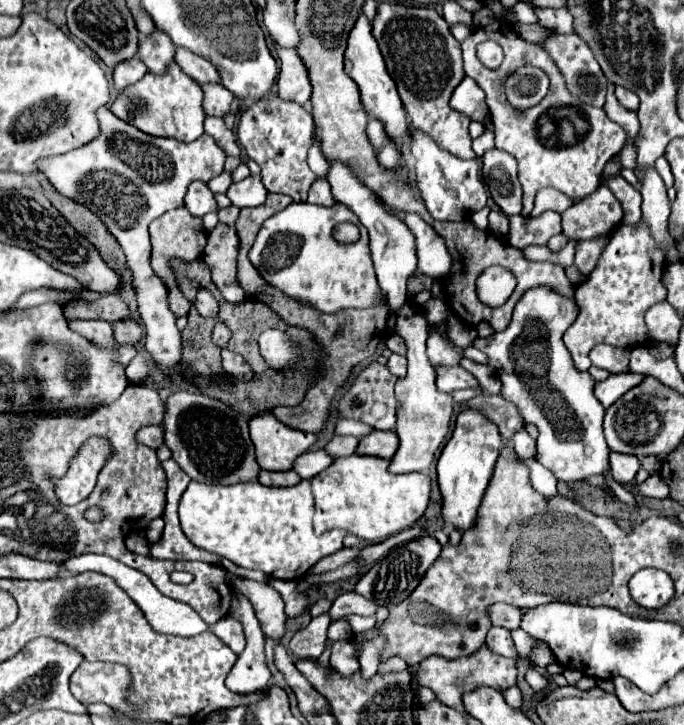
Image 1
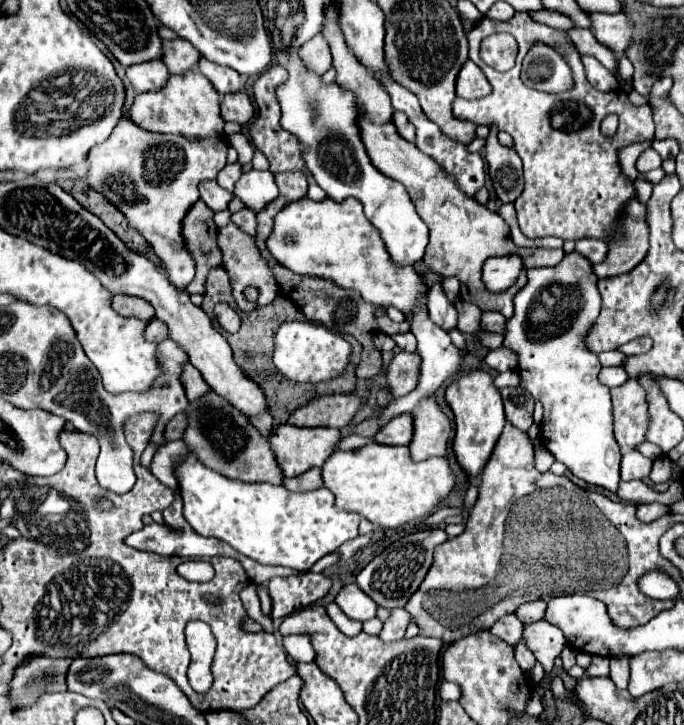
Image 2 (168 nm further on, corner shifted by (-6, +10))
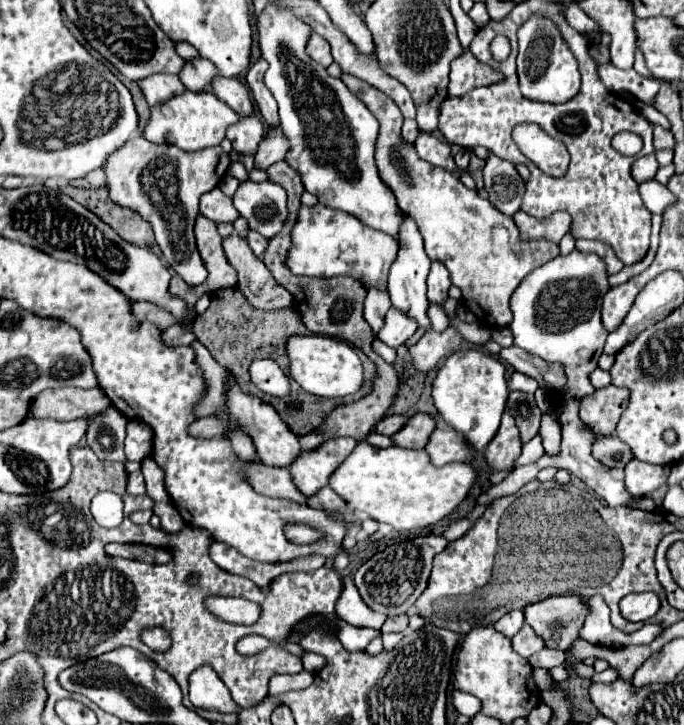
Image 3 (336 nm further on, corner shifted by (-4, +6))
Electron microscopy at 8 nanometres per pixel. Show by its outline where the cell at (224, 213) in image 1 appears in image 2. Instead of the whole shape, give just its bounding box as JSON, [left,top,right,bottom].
[231,208,257,236]

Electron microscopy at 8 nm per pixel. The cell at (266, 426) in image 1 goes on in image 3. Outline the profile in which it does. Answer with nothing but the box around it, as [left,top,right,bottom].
[289,438,357,496]

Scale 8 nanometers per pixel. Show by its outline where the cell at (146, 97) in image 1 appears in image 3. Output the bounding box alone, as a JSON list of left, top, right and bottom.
[145,90,239,152]

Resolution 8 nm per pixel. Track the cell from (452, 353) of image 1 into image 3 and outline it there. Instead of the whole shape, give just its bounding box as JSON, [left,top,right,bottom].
[427,262,451,304]

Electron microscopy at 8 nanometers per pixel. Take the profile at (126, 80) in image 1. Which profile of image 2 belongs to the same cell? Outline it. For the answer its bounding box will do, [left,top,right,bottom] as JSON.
[127,60,169,92]

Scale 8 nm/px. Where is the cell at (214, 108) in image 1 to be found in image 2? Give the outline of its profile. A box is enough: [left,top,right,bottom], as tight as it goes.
[221,92,253,124]

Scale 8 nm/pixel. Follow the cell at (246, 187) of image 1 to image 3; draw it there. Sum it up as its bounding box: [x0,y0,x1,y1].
[233,182,287,238]

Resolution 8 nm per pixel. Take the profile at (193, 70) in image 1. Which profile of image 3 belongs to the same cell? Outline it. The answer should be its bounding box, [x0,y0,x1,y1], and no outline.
[213,76,253,116]

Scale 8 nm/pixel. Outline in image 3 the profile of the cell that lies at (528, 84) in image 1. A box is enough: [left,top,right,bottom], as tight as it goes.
[517,14,579,102]

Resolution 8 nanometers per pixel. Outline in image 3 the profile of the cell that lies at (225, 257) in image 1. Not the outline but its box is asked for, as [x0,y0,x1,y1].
[223,234,293,310]

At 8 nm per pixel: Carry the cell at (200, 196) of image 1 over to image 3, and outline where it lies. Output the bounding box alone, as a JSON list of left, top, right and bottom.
[201,188,239,224]

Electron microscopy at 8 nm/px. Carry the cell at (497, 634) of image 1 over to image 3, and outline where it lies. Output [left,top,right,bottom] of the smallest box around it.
[495,610,525,638]

